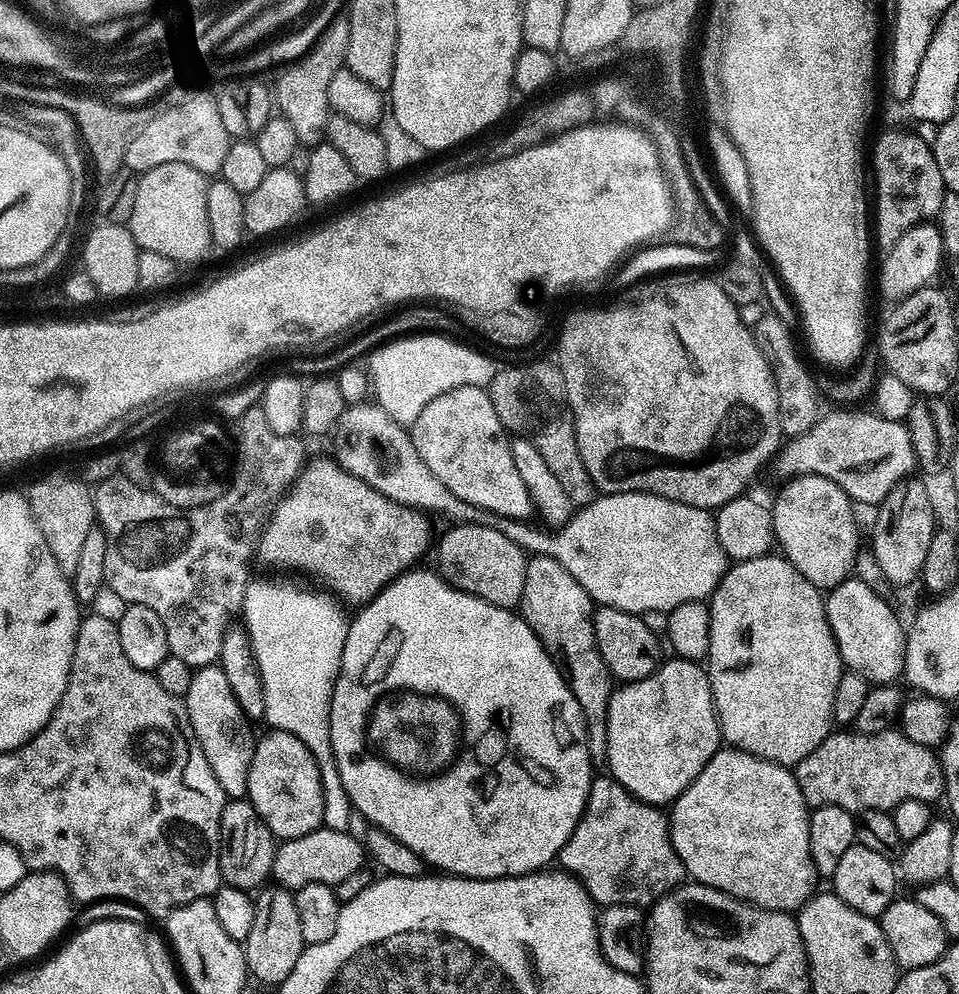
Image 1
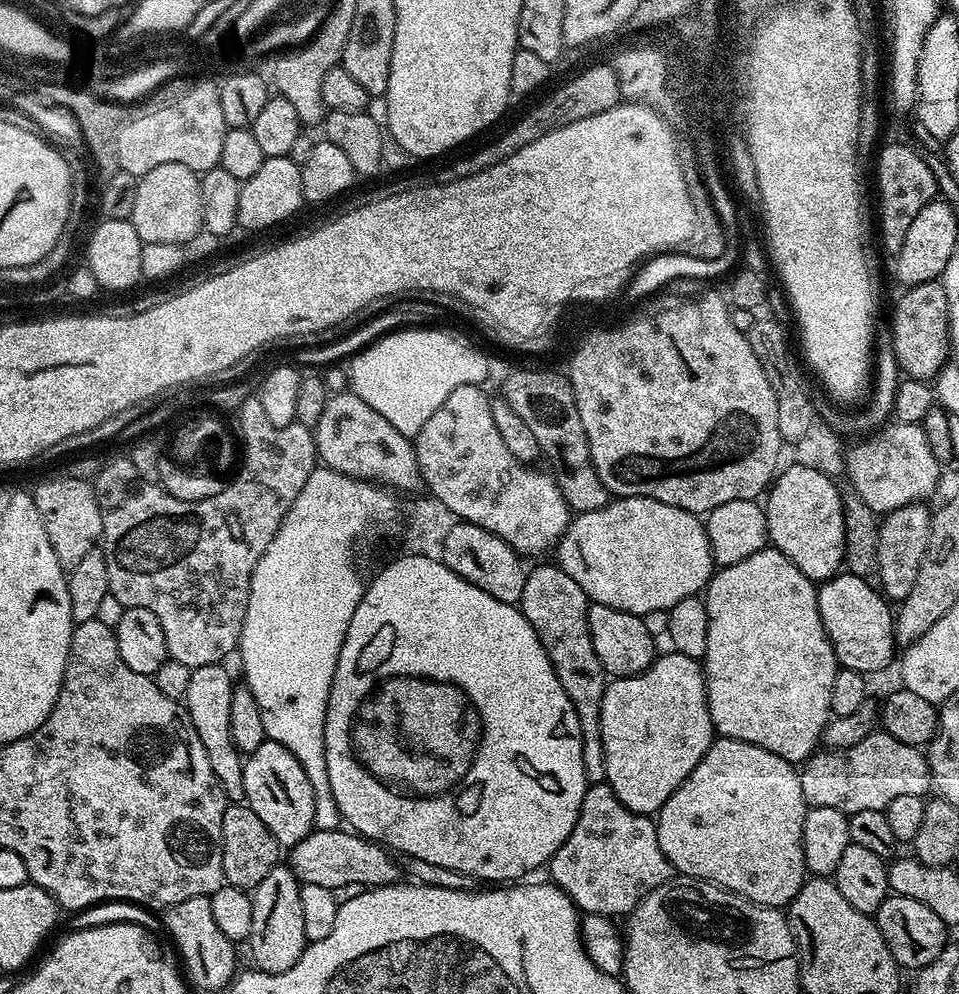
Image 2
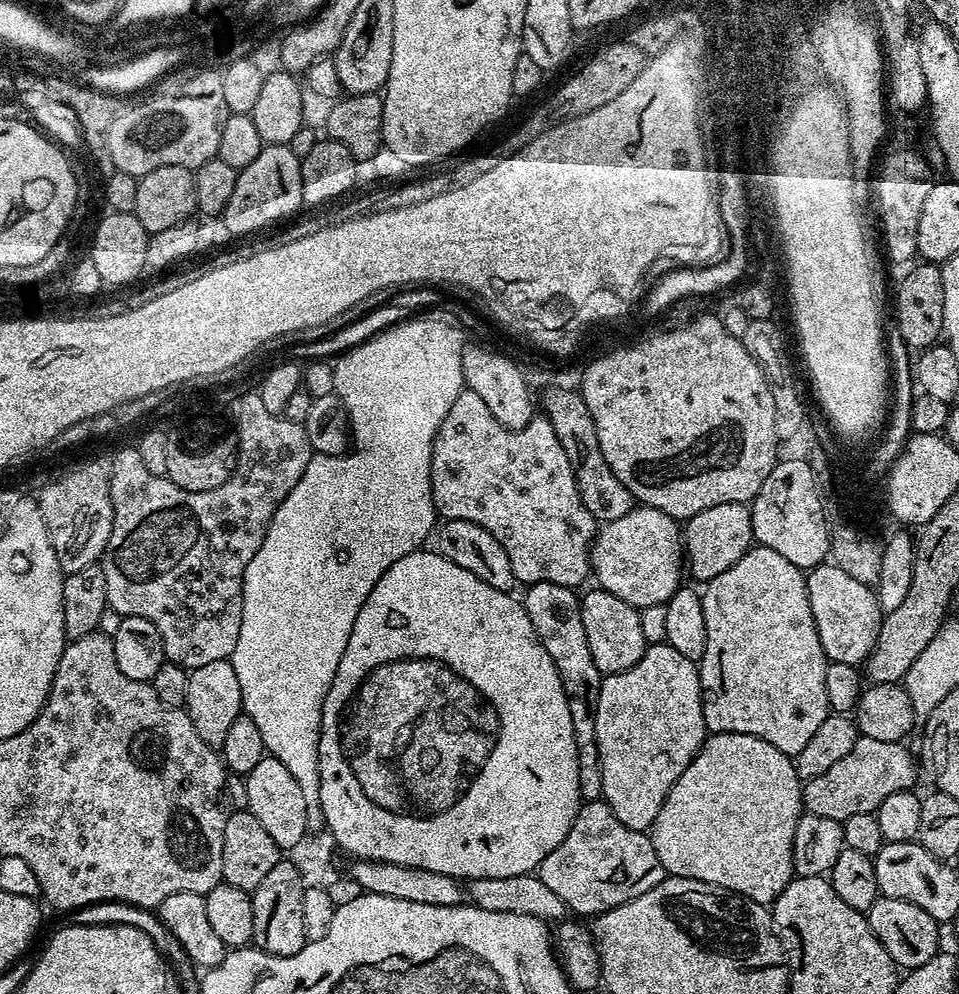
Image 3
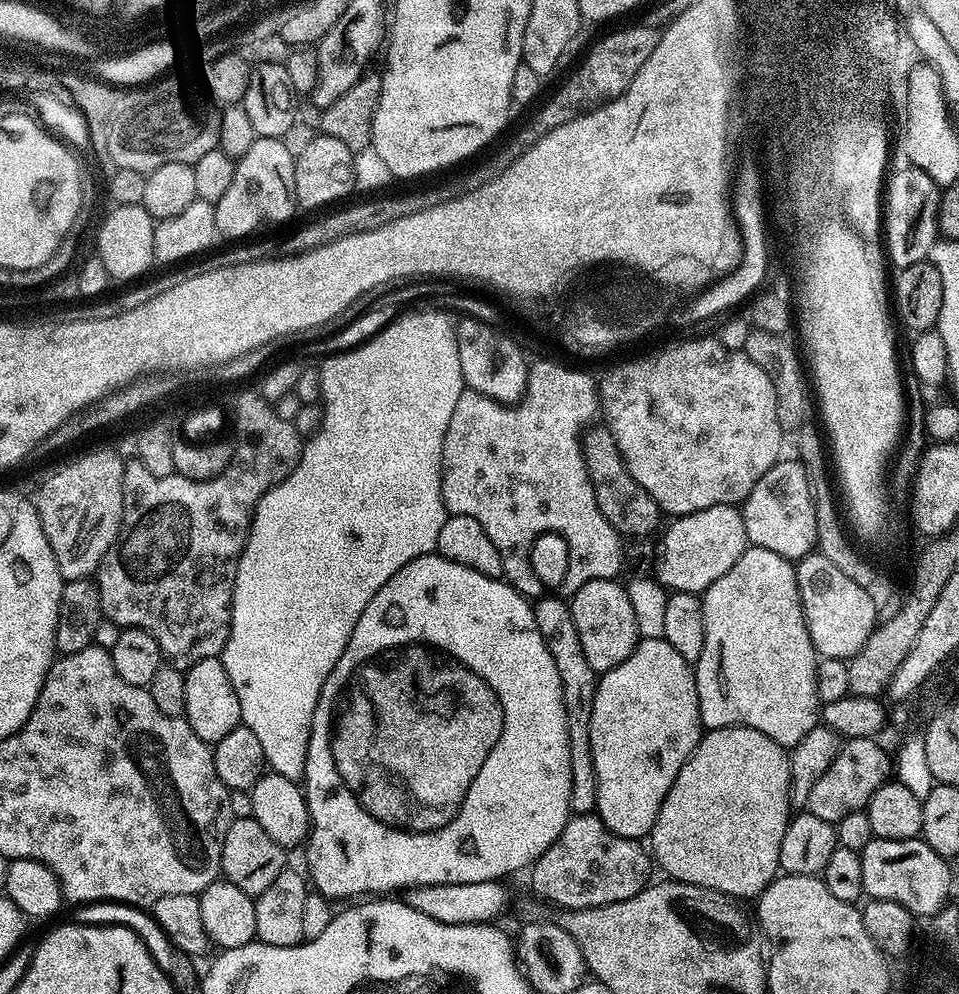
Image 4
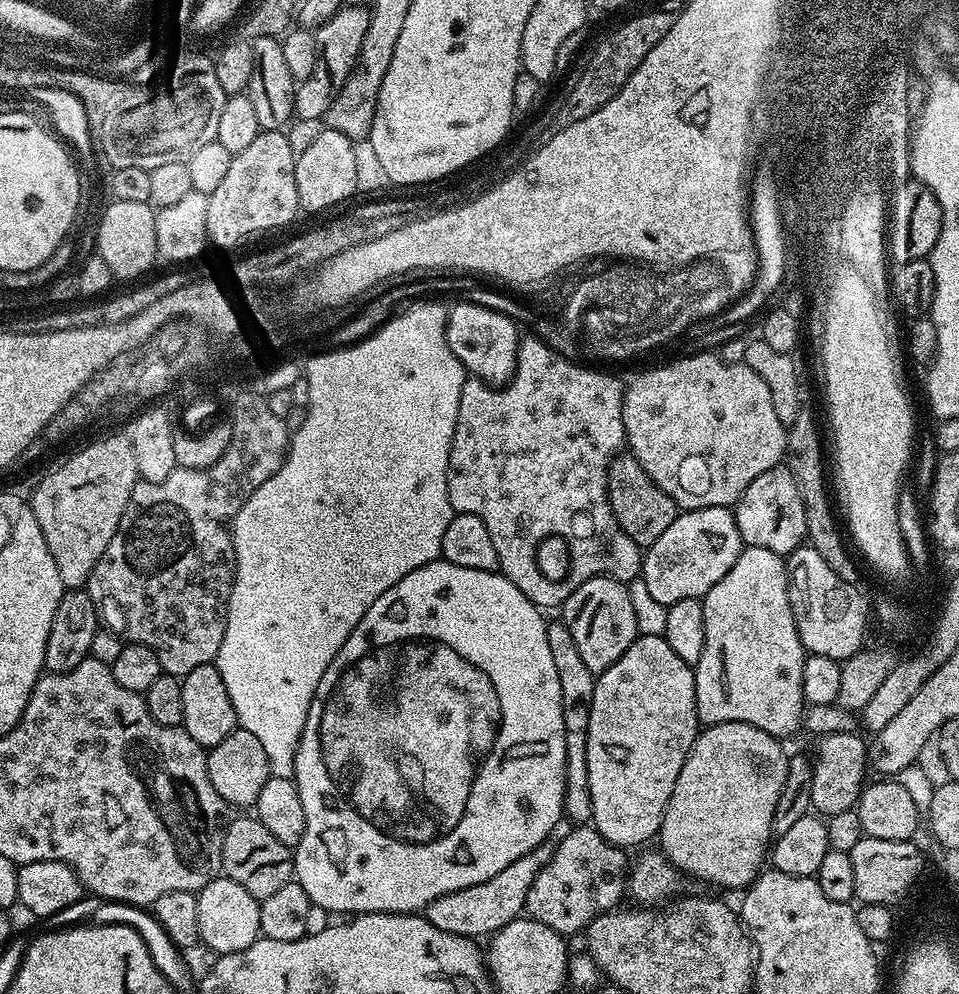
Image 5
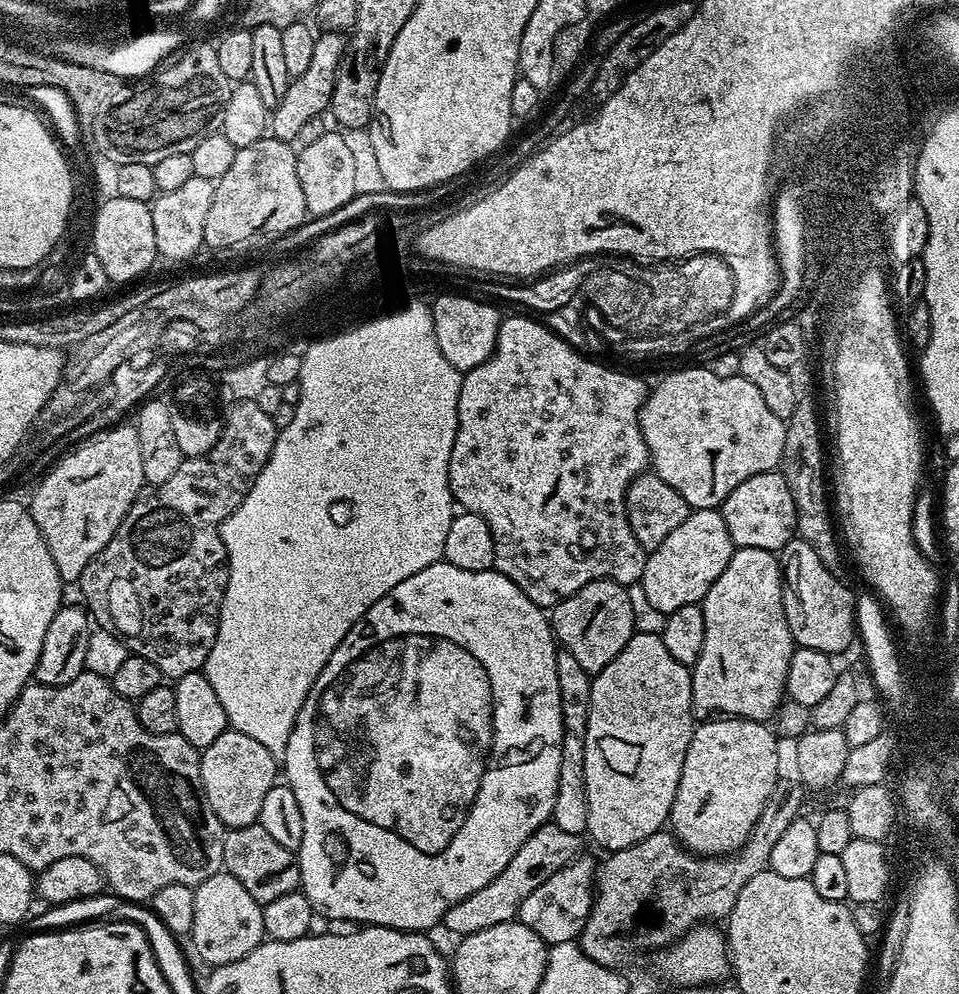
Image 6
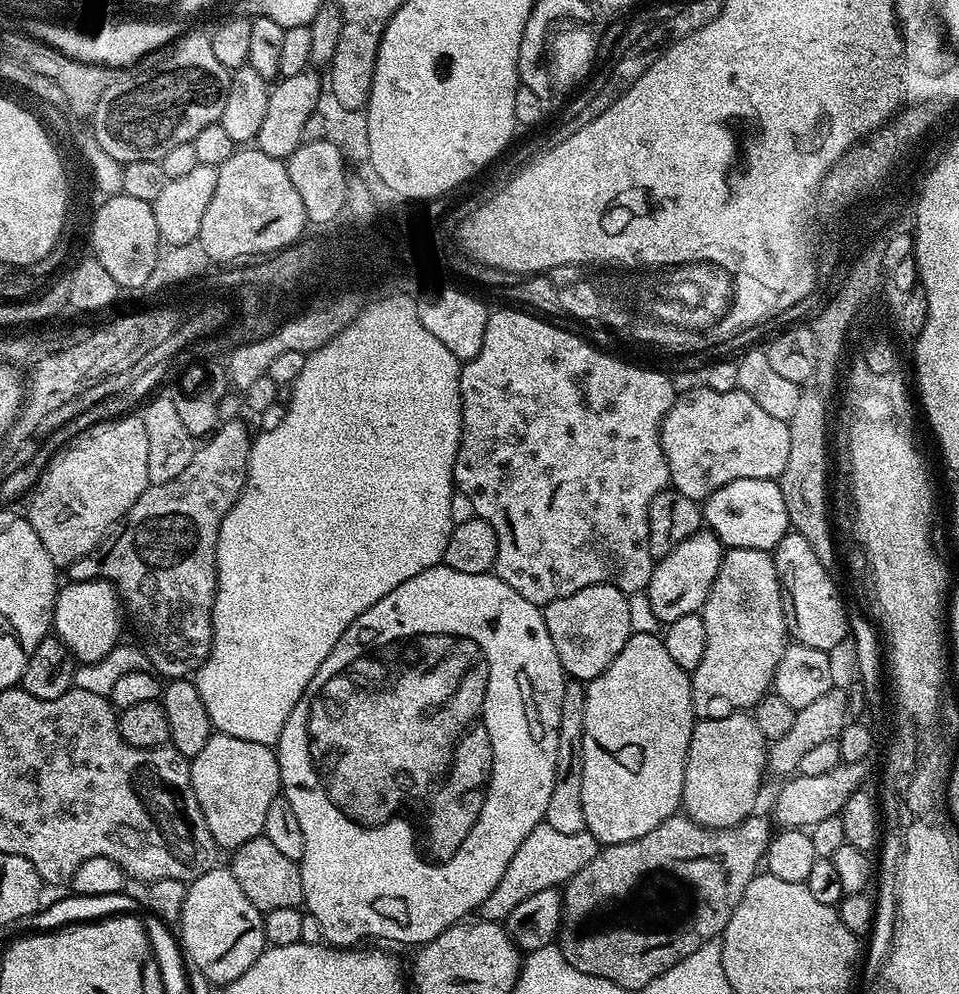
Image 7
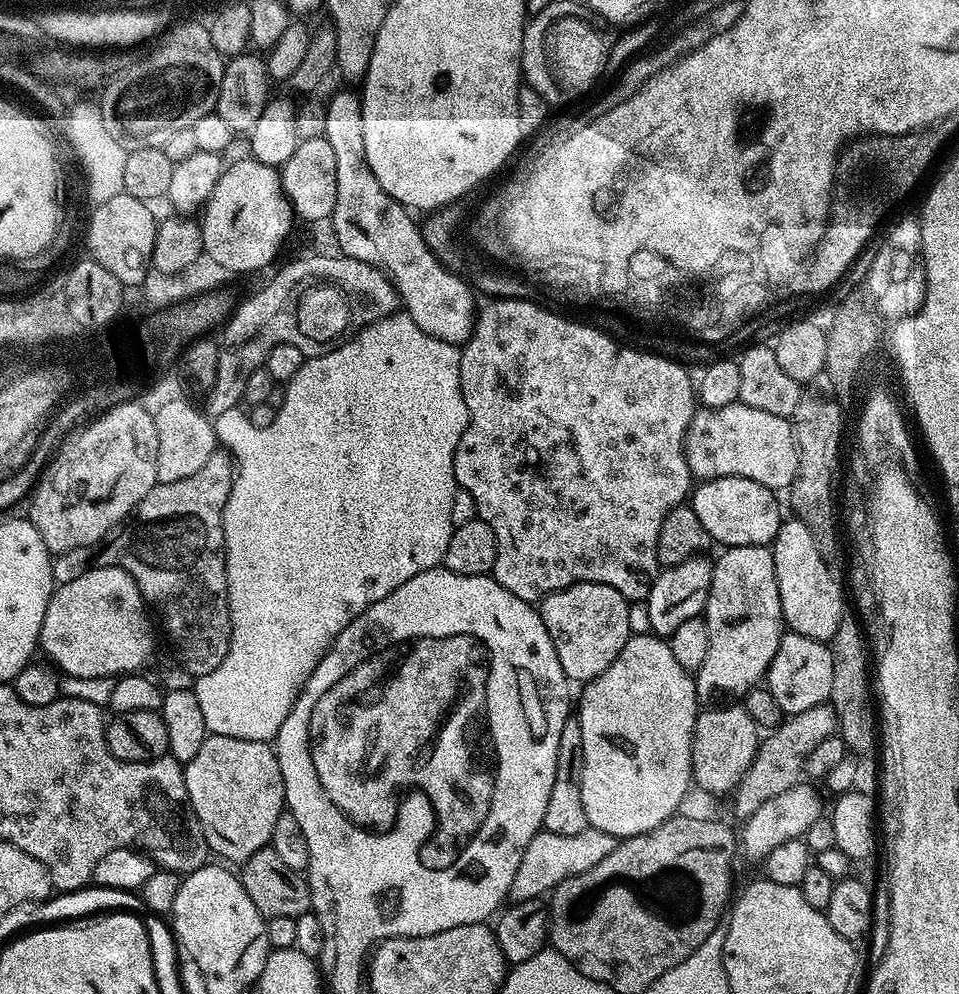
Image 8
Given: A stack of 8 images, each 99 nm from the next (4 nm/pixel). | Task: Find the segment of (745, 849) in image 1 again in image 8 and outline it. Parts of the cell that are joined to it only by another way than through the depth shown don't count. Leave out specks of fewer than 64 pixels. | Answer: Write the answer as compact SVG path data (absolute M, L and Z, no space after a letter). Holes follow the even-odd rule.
M742 706L701 711L692 731L692 779L704 792L731 793L752 765L758 743L756 723Z

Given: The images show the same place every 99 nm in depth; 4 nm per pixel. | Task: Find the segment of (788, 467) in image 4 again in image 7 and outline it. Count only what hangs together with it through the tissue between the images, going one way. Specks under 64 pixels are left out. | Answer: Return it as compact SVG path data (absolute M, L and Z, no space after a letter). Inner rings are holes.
M738 478L734 482L726 482L714 494L710 494L702 504L702 520L707 531L715 534L725 549L749 548L771 553L776 543L790 531L788 515L786 514L786 501L782 499L782 490L776 480L763 480L762 478Z

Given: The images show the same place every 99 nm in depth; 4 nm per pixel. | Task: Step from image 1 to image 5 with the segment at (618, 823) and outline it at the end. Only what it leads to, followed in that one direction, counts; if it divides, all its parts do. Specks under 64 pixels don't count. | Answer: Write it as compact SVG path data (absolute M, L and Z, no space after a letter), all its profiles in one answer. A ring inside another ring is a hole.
M576 826L571 829L552 849L552 857L542 866L540 873L534 878L530 890L526 894L524 912L531 919L542 922L542 926L550 926L550 930L571 938L575 932L583 933L588 924L604 912L615 909L616 904L626 896L626 877L630 871L630 860L625 849L617 848L592 826Z

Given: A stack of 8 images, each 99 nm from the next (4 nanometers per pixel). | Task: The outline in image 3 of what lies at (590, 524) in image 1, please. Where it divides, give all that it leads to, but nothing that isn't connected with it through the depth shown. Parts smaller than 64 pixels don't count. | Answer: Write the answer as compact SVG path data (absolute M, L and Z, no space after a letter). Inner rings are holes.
M633 506L630 514L607 521L597 531L590 549L590 568L599 587L630 602L630 606L665 605L682 586L681 525L657 508Z

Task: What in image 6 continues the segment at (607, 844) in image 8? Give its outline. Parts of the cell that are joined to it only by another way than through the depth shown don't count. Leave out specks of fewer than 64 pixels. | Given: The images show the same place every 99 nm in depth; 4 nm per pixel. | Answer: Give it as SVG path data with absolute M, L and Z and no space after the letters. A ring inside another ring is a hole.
M554 823L544 824L533 836L526 838L526 842L522 842L518 854L510 858L506 870L502 870L498 878L482 886L482 890L474 890L474 894L462 898L446 910L442 919L443 927L448 927L453 932L453 937L459 938L478 934L478 930L487 930L490 926L498 926L498 922L517 919L522 902L526 902L526 898L530 898L530 894L534 894L534 890L538 890L538 886L542 886L542 882L550 878L550 874L576 859L581 851L580 843L581 837L566 834L566 830L558 830Z

